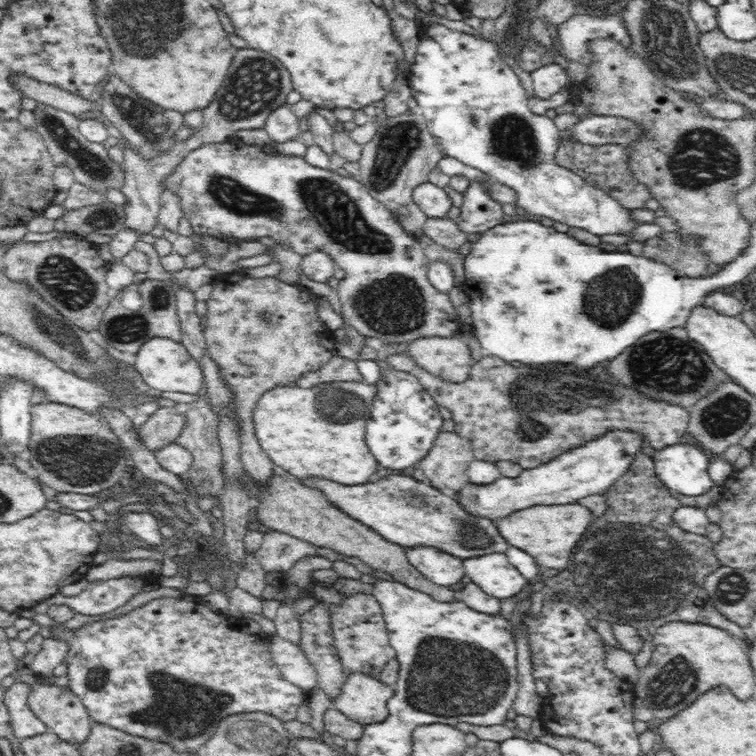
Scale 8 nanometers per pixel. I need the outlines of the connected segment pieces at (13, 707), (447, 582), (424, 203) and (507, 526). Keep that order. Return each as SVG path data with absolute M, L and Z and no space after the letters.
M22 682L14 683L7 689L5 701L11 714L11 729L21 739L39 737L51 732L31 709L29 700L34 693L33 685Z
M423 548L407 550L410 563L434 585L455 588L464 585L468 570L464 567L464 558L444 553L439 549Z
M429 182L415 190L413 200L430 219L447 219L454 210L454 202L444 189Z
M578 502L564 506L534 506L497 520L496 524L509 545L531 554L539 566L564 571L570 566L576 546L598 522L598 517Z

